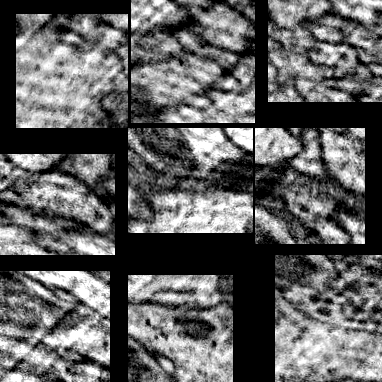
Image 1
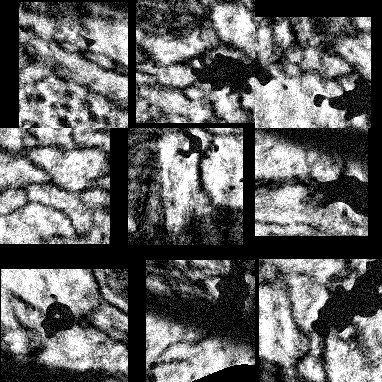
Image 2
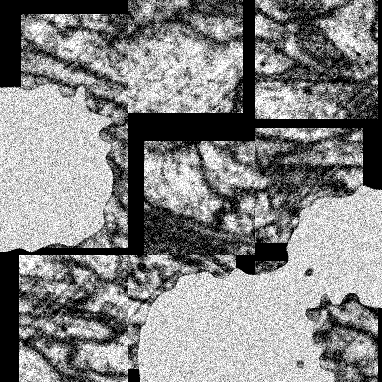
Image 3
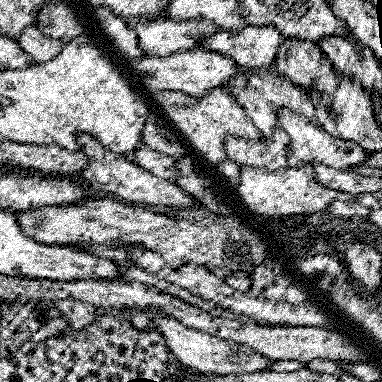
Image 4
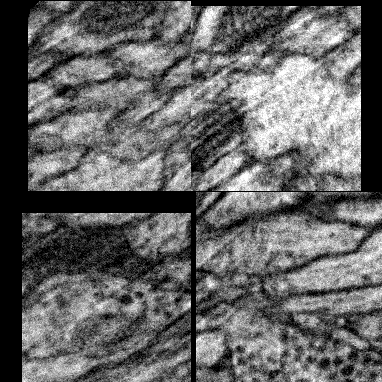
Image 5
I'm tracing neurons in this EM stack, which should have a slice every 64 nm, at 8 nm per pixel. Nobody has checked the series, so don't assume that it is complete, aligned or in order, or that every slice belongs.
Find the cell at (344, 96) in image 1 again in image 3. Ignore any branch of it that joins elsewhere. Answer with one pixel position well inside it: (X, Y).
(220, 170)

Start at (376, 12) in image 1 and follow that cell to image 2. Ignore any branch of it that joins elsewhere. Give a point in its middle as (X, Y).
(235, 26)

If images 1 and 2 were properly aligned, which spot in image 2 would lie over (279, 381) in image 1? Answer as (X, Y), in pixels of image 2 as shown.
(179, 342)

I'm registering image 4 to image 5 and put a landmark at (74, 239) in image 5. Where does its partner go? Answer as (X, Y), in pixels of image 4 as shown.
(317, 224)

